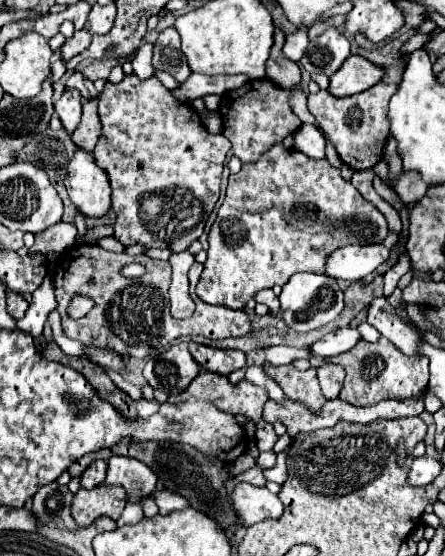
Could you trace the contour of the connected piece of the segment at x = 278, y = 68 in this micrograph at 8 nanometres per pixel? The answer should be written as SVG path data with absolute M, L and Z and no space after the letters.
M276 29L274 33L274 45L272 45L272 53L266 65L266 77L270 81L274 81L276 85L298 85L302 79L302 71L298 67L298 63L288 61L280 49L284 45L284 33L280 29Z

